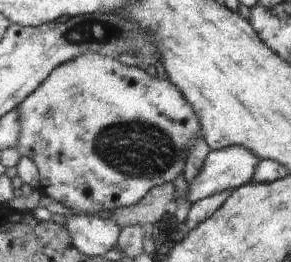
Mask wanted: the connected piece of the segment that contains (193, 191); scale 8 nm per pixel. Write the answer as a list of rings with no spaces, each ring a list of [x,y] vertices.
[[[240,146],[227,147],[218,151],[212,151],[205,160],[202,170],[188,184],[186,198],[189,203],[216,195],[220,192],[235,191],[251,182],[260,162],[260,158]]]

